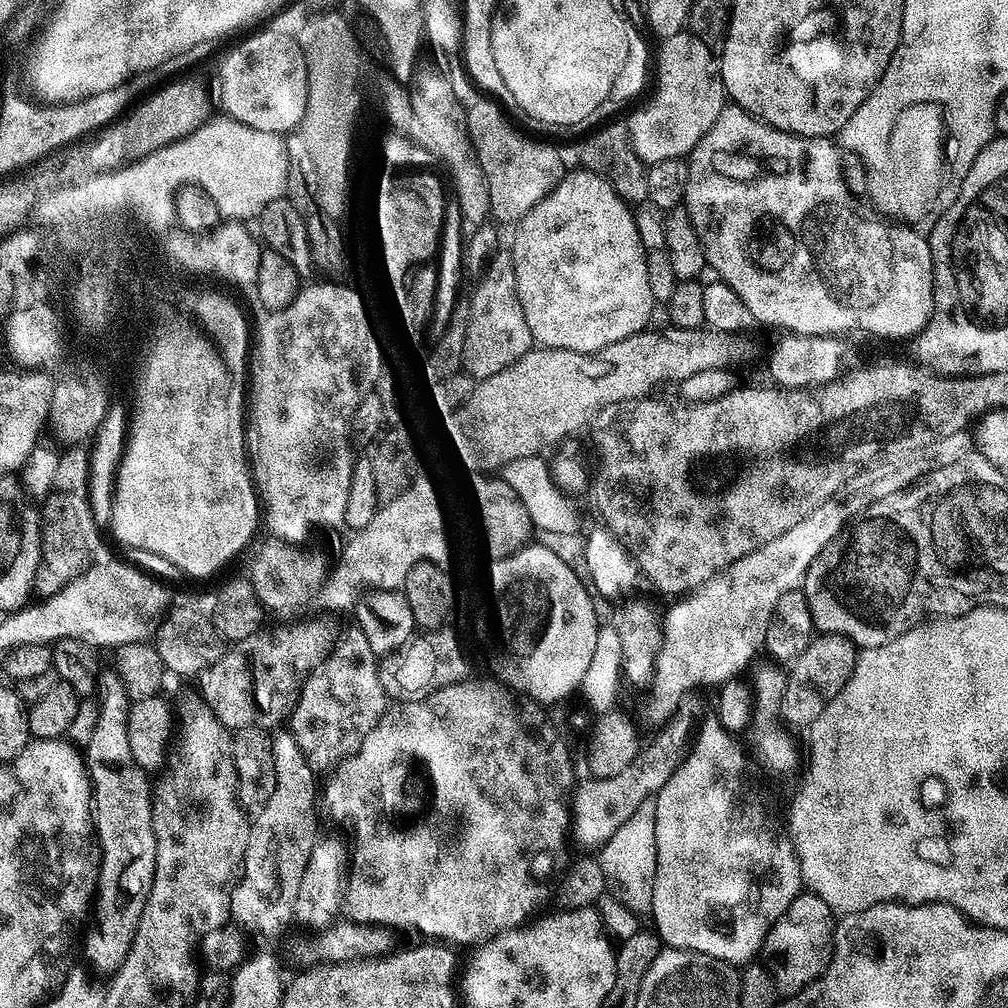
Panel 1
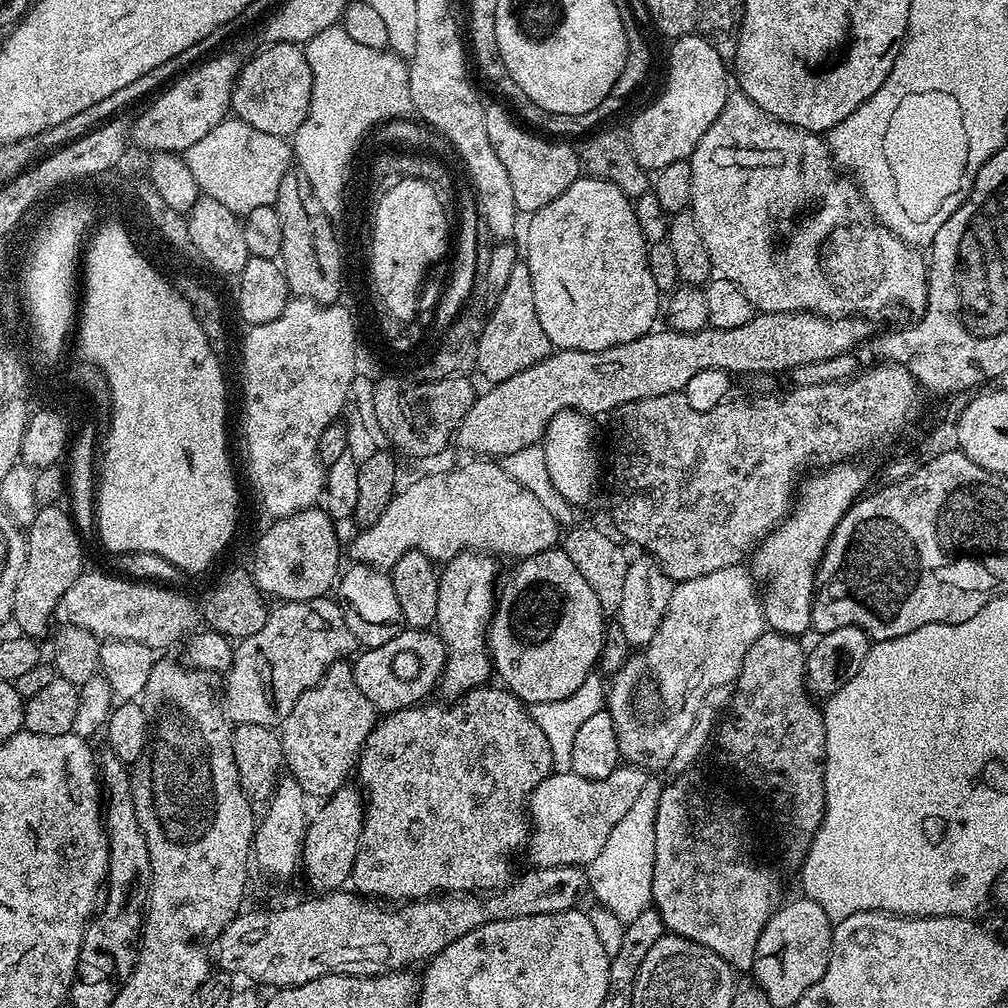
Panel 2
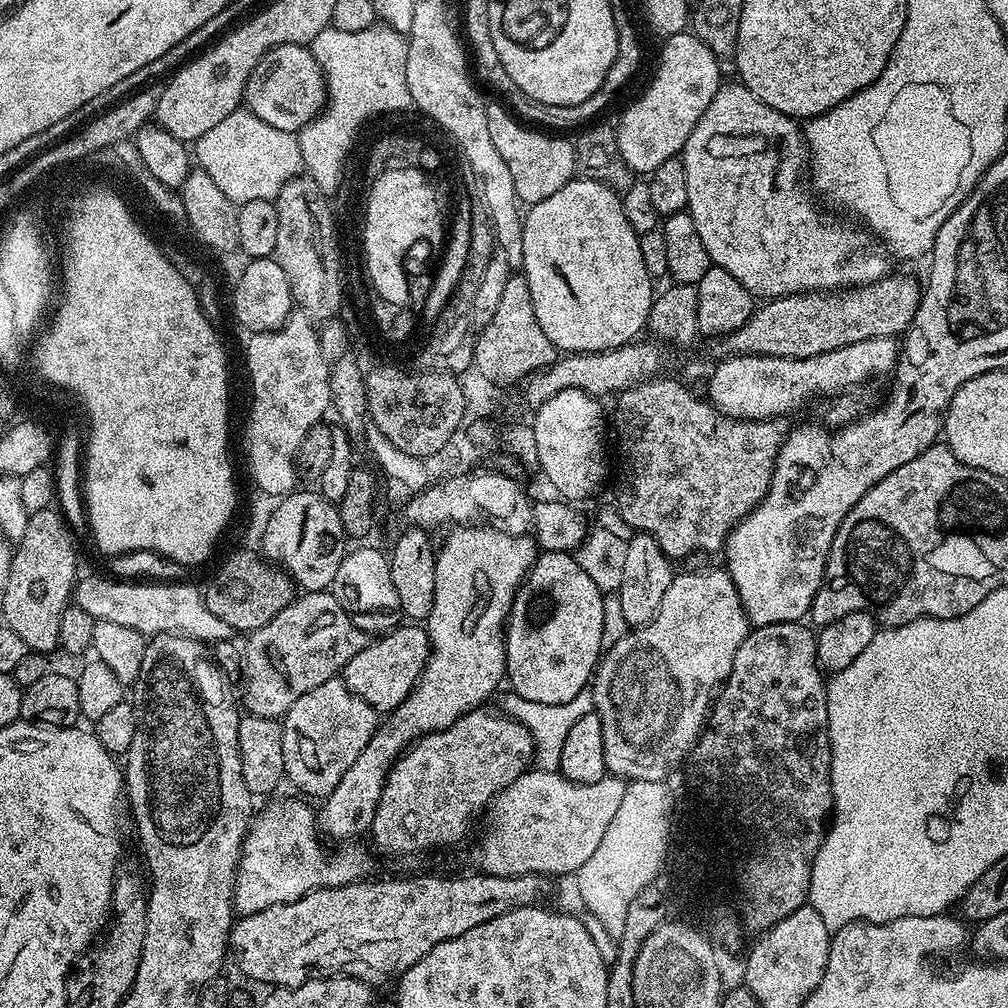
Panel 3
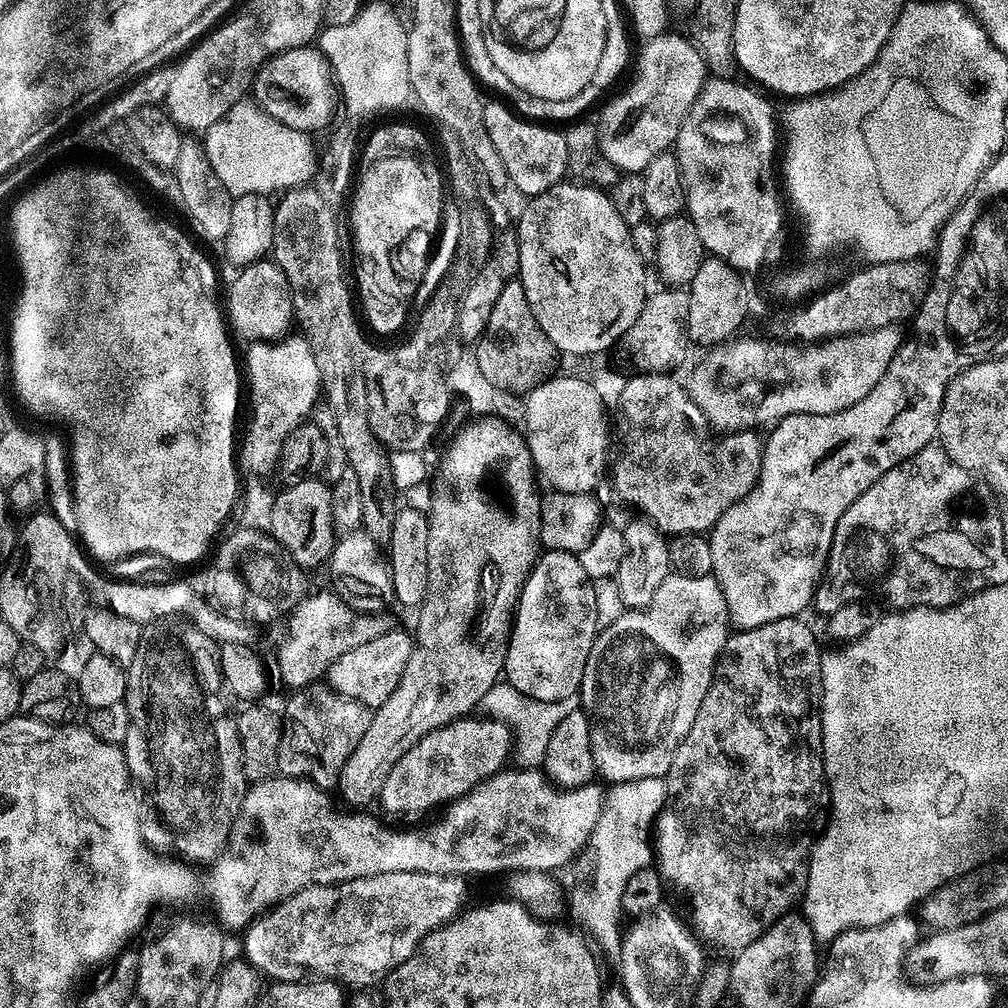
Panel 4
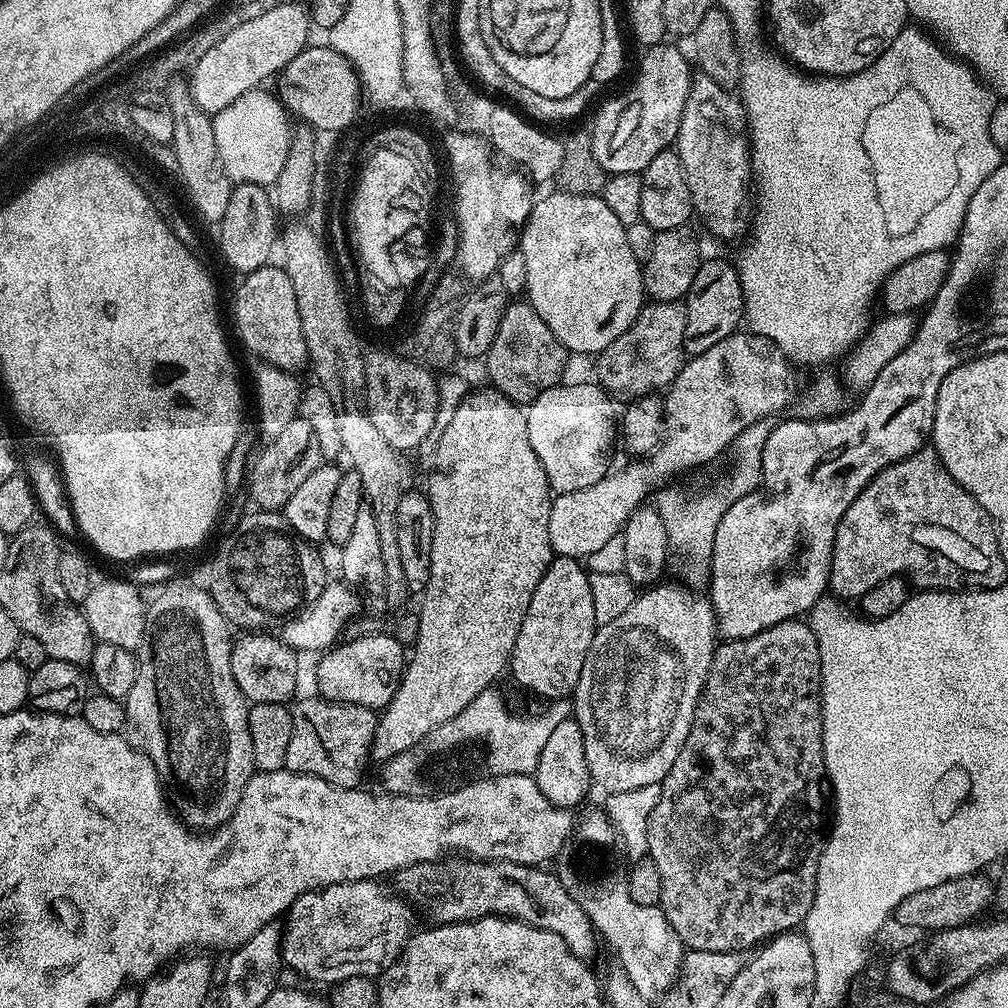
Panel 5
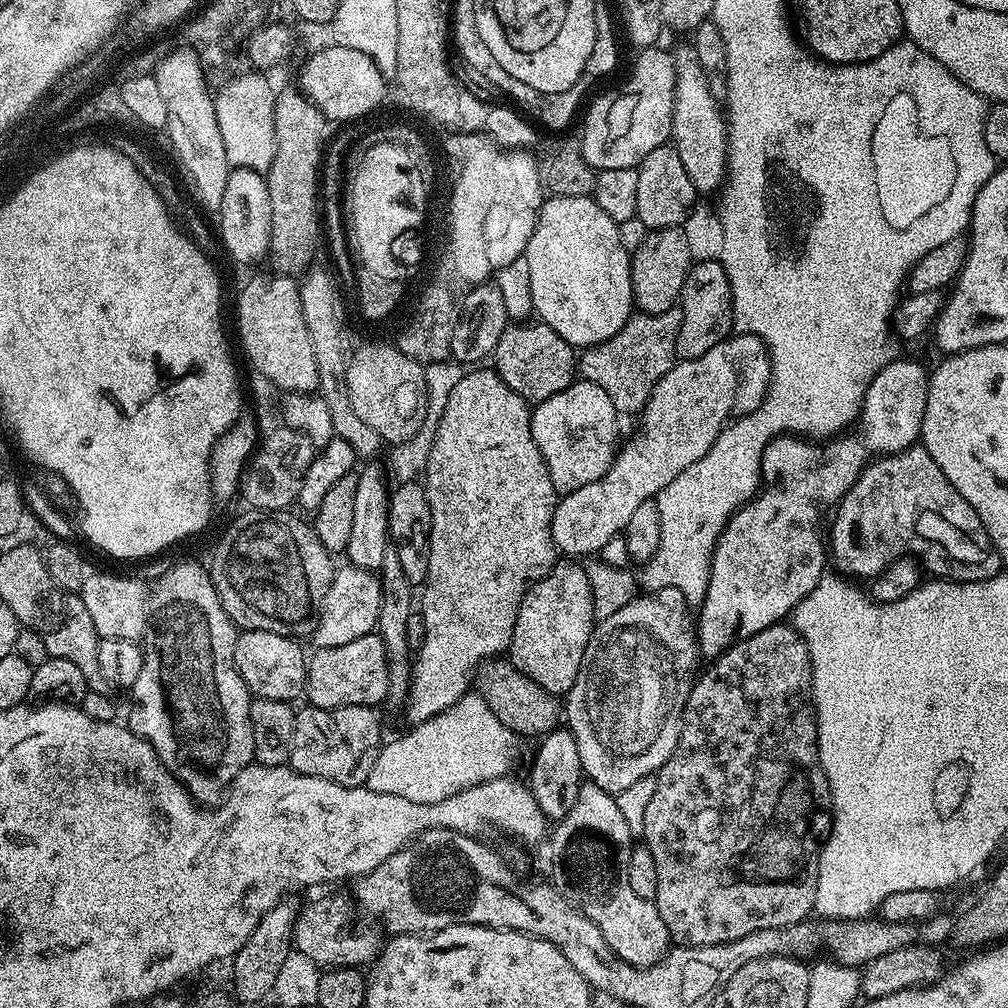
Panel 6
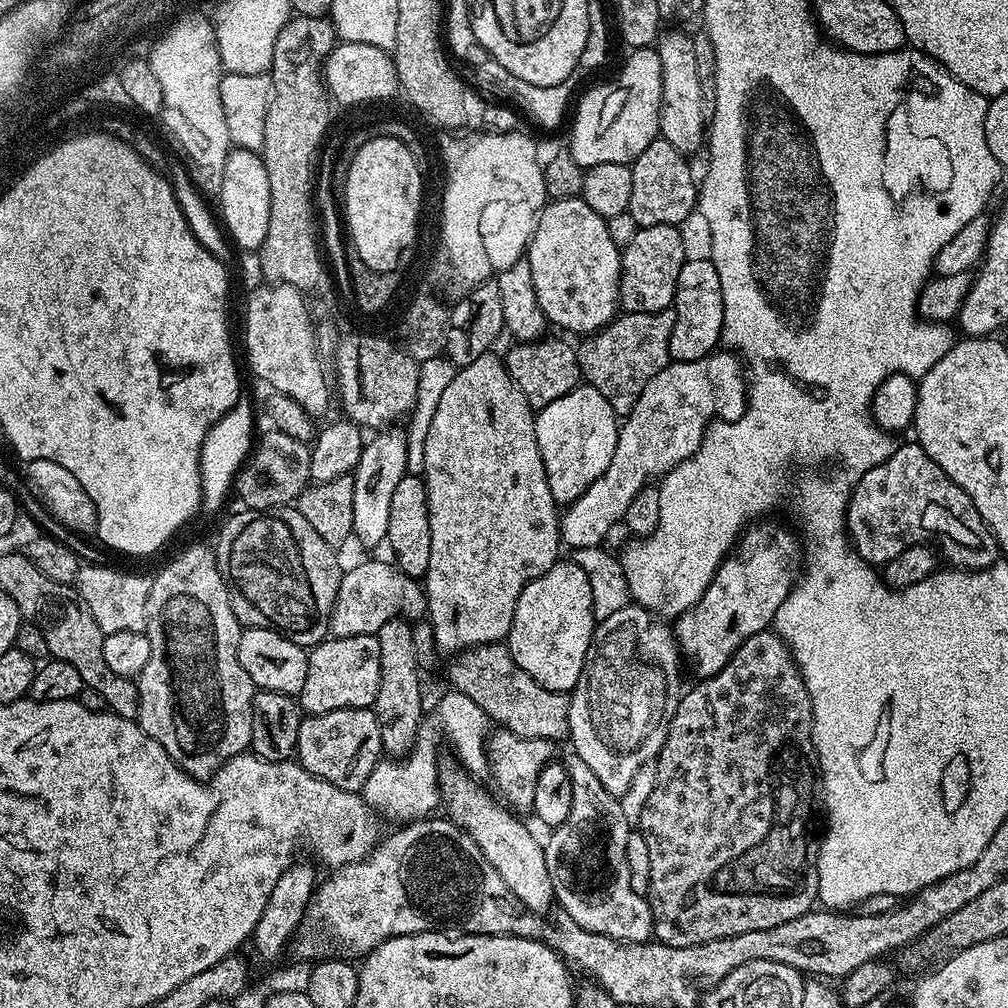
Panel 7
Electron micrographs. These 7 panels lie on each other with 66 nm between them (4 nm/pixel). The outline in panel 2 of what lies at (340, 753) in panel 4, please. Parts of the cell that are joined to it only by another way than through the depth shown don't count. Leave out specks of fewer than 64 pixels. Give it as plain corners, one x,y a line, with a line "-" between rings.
347,659
339,660
313,688
306,690
298,702
294,702
294,710
282,721
282,743
284,746
284,762
287,771
304,787
309,797
327,798
349,783
348,775
353,775
360,754
364,751
366,738
378,723
376,707
358,690
358,682
354,676
352,664

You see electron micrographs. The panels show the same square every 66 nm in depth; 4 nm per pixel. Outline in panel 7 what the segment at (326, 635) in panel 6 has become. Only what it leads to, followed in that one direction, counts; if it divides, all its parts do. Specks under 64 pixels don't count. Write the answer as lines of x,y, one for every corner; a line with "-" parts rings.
368,560
348,569
341,575
338,594
335,596
331,614
329,616
329,631
333,637
356,637
375,635
382,623
392,617
403,616
408,620
423,617
427,611
427,597
421,583
415,578
406,575
391,563
380,560

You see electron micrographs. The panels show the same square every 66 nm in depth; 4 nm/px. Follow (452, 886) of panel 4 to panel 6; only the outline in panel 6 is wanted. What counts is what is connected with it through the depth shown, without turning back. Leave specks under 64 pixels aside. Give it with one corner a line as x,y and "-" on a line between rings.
326,896
305,904
299,909
294,926
295,949
310,957
321,968
363,967
373,963
384,945
379,927
352,926
355,914
351,899
344,896

